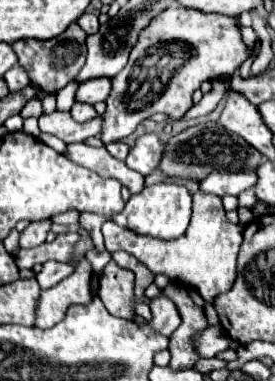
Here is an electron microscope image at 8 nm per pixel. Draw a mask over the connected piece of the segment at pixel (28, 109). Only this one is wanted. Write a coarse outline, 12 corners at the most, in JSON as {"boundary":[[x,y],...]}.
{"boundary":[[40,100],[28,101],[20,116],[39,118],[44,113]]}

